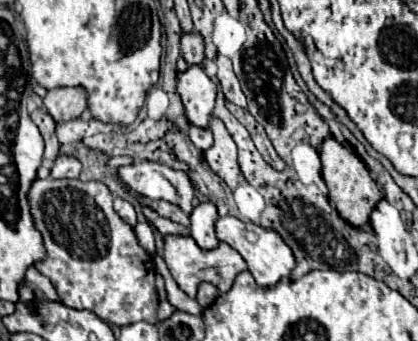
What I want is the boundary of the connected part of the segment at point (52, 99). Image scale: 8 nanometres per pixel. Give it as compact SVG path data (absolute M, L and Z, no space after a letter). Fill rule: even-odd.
M83 87L51 89L45 95L45 107L57 123L75 119L87 109L87 91Z

